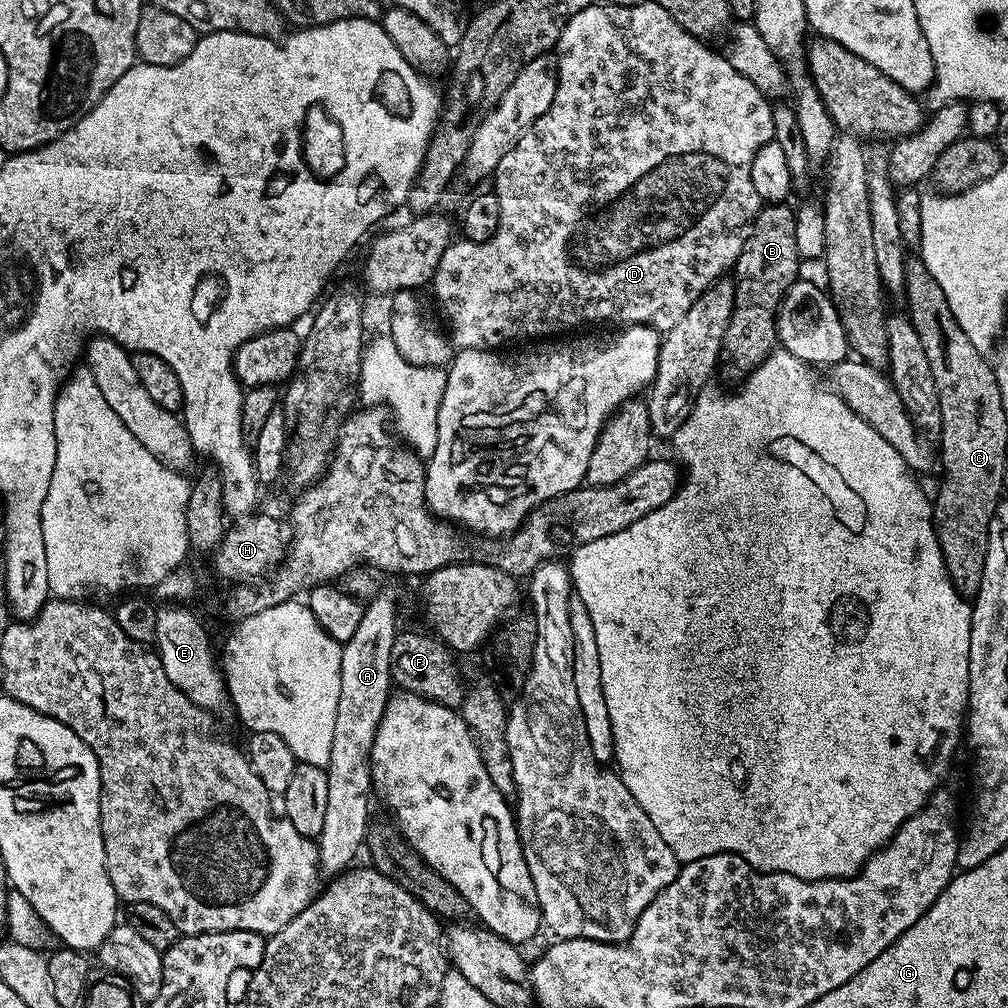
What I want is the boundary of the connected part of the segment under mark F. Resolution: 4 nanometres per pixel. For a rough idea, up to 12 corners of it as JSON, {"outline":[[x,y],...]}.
{"outline":[[397,631],[397,689],[459,709],[457,657],[432,634]]}

